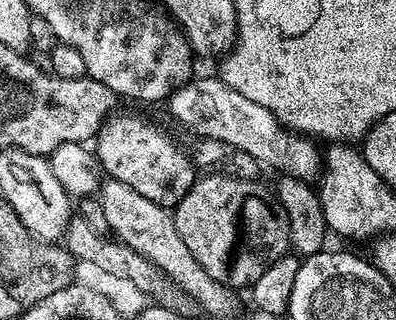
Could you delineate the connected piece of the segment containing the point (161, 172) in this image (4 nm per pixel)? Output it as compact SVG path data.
M128 111L121 115L113 113L105 119L94 136L94 150L108 179L130 185L142 197L169 209L186 197L198 178L197 164L189 152L187 155L182 148L176 147L175 141L164 135L158 124Z

